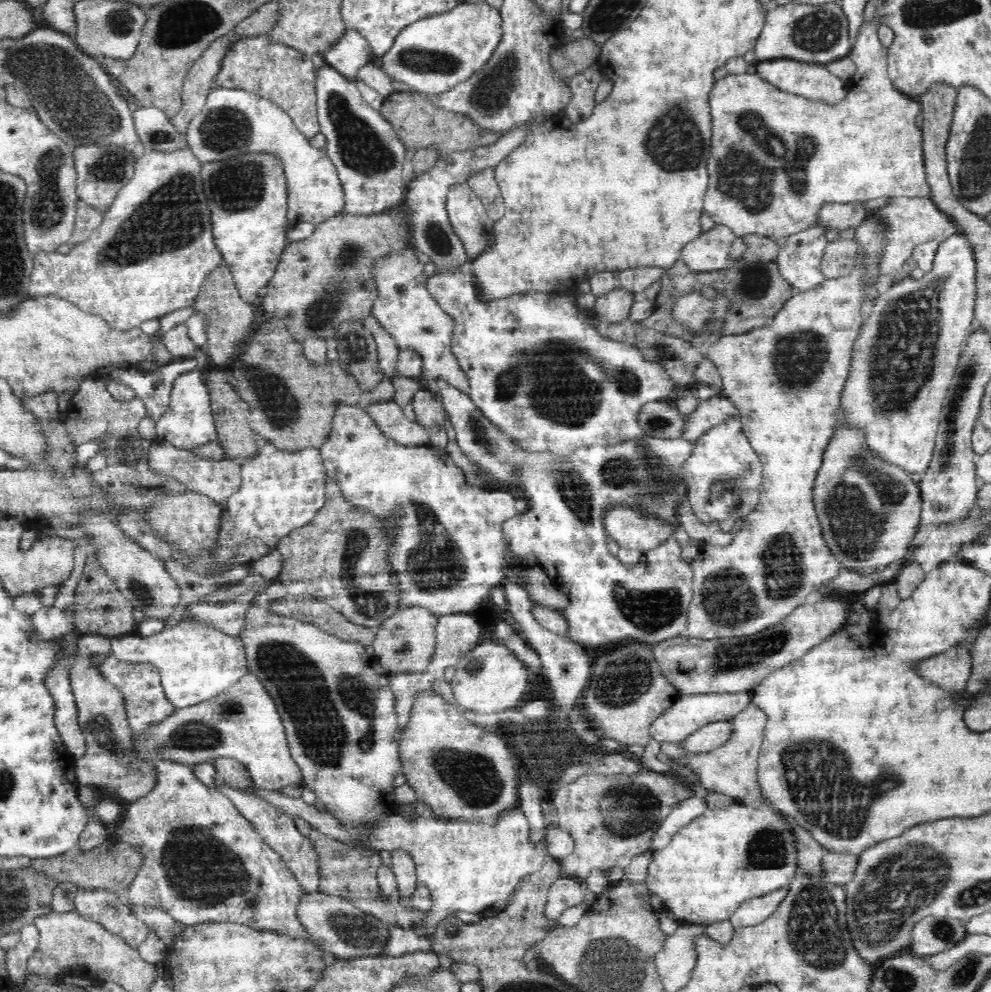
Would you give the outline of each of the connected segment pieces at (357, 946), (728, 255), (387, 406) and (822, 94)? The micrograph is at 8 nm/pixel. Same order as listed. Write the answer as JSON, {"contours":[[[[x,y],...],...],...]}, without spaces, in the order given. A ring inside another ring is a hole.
{"contours":[[[[318,890],[316,893],[305,893],[296,915],[306,931],[336,958],[381,956],[390,938],[390,929],[379,918],[362,912],[349,900],[328,892]]],[[[724,225],[714,228],[682,248],[680,258],[696,272],[719,271],[731,267],[743,255],[742,238]]],[[[376,402],[364,408],[384,436],[402,446],[420,446],[429,442],[429,432],[416,421],[409,421],[396,402]]],[[[780,58],[759,61],[756,62],[756,66],[756,72],[761,76],[761,79],[773,84],[782,92],[794,93],[814,102],[822,101],[830,106],[840,104],[847,96],[849,83],[834,76],[834,73],[830,72],[825,64]]]]}

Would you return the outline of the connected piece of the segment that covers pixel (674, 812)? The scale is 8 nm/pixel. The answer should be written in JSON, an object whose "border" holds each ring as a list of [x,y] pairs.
{"border":[[[696,795],[676,804],[654,832],[649,851],[653,852],[666,848],[666,845],[670,844],[672,837],[679,830],[690,824],[691,820],[702,816],[706,809],[708,809],[706,799],[696,797]]]}

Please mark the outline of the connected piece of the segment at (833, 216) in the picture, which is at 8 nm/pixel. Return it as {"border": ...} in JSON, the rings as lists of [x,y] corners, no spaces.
{"border":[[[854,201],[848,204],[824,204],[818,210],[816,225],[824,225],[828,229],[838,230],[856,229],[866,220],[867,215],[870,214],[870,211],[864,205],[860,201]]]}

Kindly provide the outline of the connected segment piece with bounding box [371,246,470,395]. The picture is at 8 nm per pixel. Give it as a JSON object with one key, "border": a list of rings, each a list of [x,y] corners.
{"border":[[[410,246],[402,252],[386,254],[374,264],[374,282],[378,285],[378,298],[374,300],[371,315],[396,339],[398,349],[414,349],[422,355],[423,374],[418,376],[420,386],[436,395],[436,380],[446,380],[458,390],[470,394],[468,376],[462,371],[456,355],[452,351],[454,319],[442,310],[438,301],[428,292],[424,273],[424,263],[420,262],[416,251]]]}

